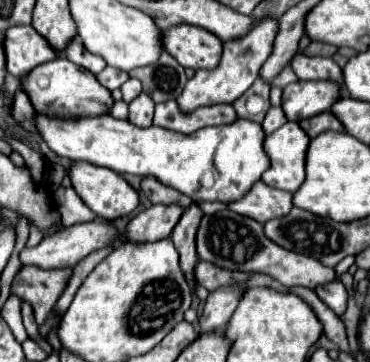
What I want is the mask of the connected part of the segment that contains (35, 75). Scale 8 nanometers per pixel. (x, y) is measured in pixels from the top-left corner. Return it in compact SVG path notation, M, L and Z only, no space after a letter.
M56 57L48 63L36 67L22 79L22 91L28 95L36 111L44 111L56 117L76 117L76 115L104 115L112 105L112 95L106 87L96 83L96 77L82 67L76 67L66 57Z

